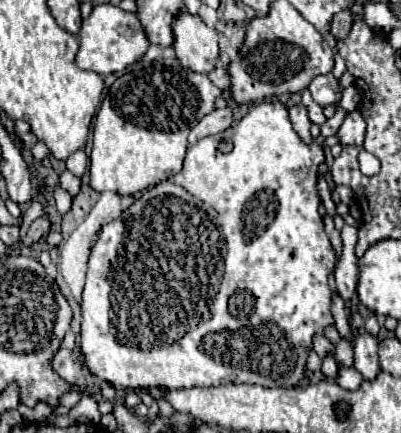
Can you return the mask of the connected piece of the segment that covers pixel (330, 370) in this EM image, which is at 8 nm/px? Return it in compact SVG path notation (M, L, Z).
M329 352L329 354L323 358L321 372L323 372L327 378L335 378L335 376L337 376L337 362L335 362L335 354L333 354L333 352Z

